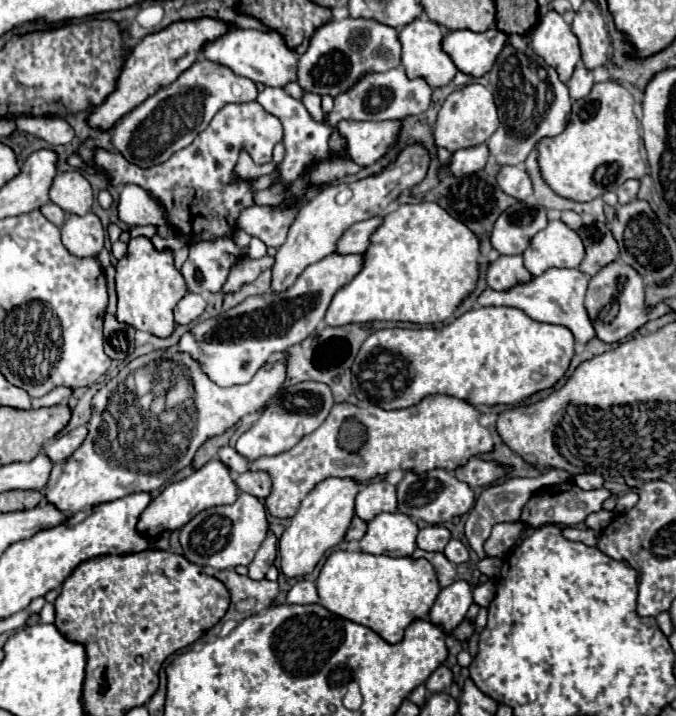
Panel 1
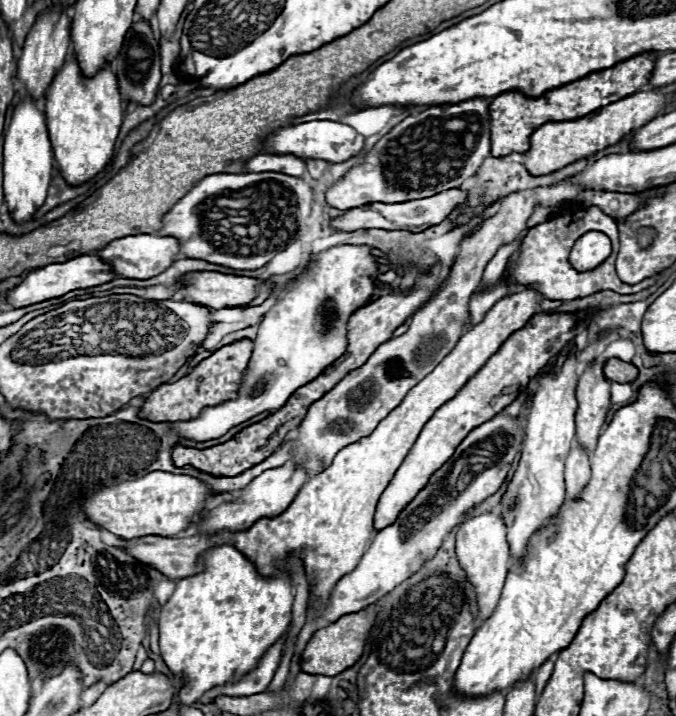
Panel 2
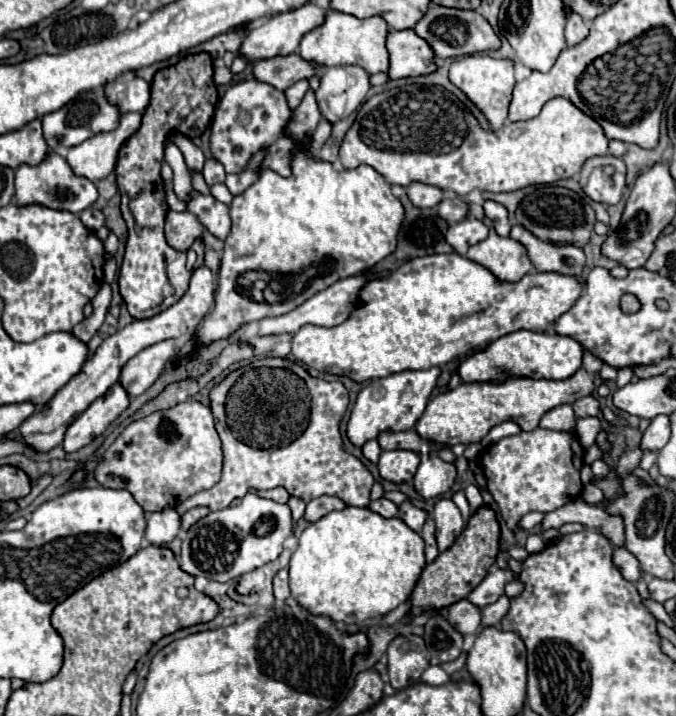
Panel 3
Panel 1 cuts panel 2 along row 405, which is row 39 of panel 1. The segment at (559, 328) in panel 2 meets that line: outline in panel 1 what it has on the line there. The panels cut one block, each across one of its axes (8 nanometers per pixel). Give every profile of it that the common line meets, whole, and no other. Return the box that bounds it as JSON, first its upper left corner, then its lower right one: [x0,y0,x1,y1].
[442,28,508,76]

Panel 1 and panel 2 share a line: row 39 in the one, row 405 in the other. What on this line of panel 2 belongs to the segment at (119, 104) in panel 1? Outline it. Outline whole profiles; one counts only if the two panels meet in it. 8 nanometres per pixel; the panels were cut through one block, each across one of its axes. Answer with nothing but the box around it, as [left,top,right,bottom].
[140,338,254,422]

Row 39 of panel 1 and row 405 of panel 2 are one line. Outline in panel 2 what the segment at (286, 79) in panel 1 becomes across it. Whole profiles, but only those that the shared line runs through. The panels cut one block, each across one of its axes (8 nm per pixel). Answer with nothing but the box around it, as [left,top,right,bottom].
[172,246,380,442]

